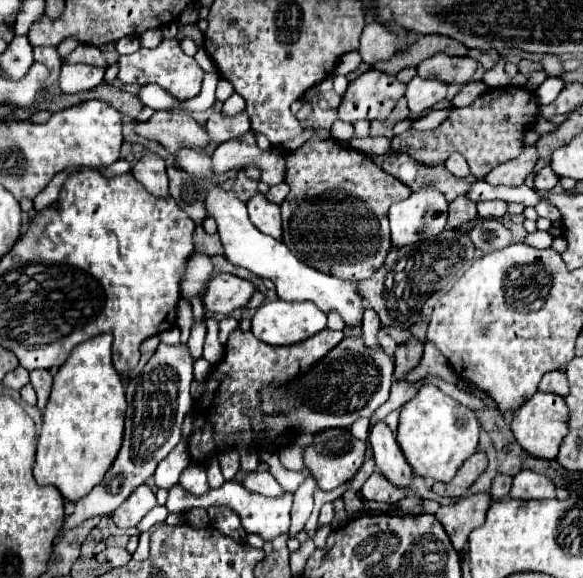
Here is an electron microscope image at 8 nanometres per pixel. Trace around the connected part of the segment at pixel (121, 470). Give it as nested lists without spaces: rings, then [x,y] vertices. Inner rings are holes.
[[[160,344],[152,354],[144,370],[128,382],[126,388],[126,430],[122,448],[106,472],[102,482],[84,498],[74,504],[74,512],[66,518],[62,534],[80,526],[92,516],[112,514],[148,476],[154,474],[156,466],[172,452],[172,448],[182,440],[182,422],[192,408],[190,384],[194,380],[194,358],[186,344],[168,346]]]

